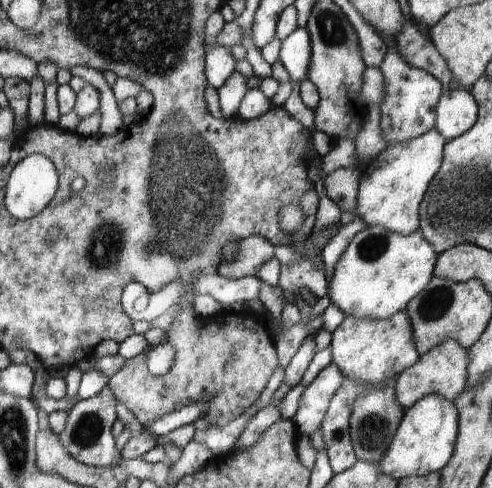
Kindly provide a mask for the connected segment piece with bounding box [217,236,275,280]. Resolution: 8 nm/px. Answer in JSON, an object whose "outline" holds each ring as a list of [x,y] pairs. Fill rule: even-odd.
{"outline":[[[249,236],[240,240],[234,258],[219,264],[217,274],[230,280],[254,277],[262,264],[274,257],[274,248],[275,246],[262,236]]]}

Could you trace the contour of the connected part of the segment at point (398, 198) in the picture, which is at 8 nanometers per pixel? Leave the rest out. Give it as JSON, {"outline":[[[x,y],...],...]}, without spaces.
{"outline":[[[436,129],[412,138],[410,142],[390,144],[362,171],[355,216],[366,226],[382,226],[406,236],[420,228],[420,202],[434,175],[440,170],[447,140]]]}

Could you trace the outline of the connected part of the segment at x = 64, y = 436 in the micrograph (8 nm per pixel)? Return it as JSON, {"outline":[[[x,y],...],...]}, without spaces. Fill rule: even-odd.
{"outline":[[[108,385],[108,388],[105,388],[98,396],[84,401],[80,400],[69,412],[70,422],[68,422],[66,430],[59,434],[66,450],[80,462],[90,466],[102,467],[120,464],[124,460],[124,456],[118,450],[117,435],[114,434],[115,425],[119,419],[118,405],[118,398],[111,385]]]}

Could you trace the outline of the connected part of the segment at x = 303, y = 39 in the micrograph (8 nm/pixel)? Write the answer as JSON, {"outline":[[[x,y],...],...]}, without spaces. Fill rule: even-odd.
{"outline":[[[297,28],[281,41],[280,62],[290,74],[291,82],[304,82],[310,64],[310,34],[305,28]]]}

